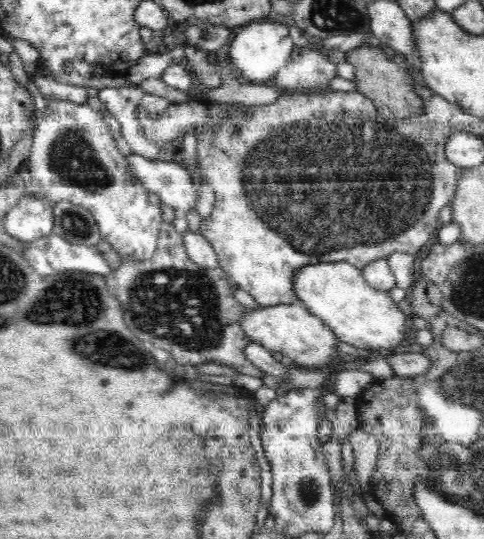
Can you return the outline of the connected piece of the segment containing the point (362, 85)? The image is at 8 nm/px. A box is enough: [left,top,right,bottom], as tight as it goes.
[347,47,424,119]

